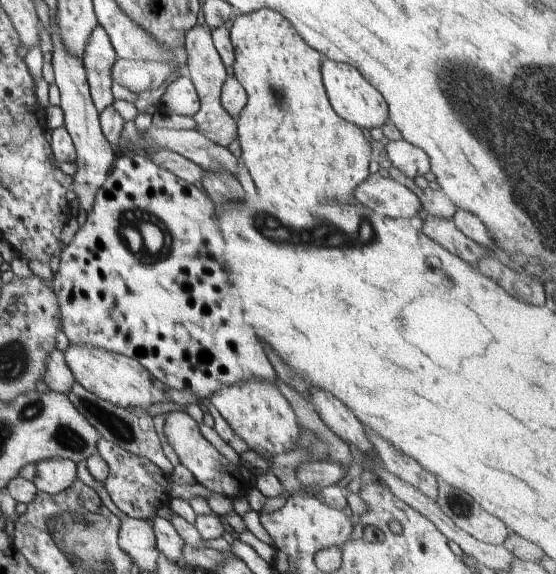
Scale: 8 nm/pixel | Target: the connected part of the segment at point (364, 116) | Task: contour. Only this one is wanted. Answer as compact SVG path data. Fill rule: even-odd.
M331 59L323 60L321 66L322 81L326 86L326 95L332 109L344 121L358 126L360 129L366 128L369 131L373 128L382 128L389 121L389 111L387 103L382 94L361 76L354 66Z

